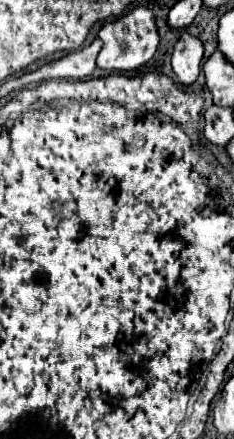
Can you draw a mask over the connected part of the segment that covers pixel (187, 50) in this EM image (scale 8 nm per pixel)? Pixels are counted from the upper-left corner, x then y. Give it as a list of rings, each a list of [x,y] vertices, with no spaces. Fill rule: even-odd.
[[[184,32],[172,54],[172,70],[182,88],[188,88],[190,84],[196,82],[200,74],[202,54],[204,54],[202,42],[196,36]]]

